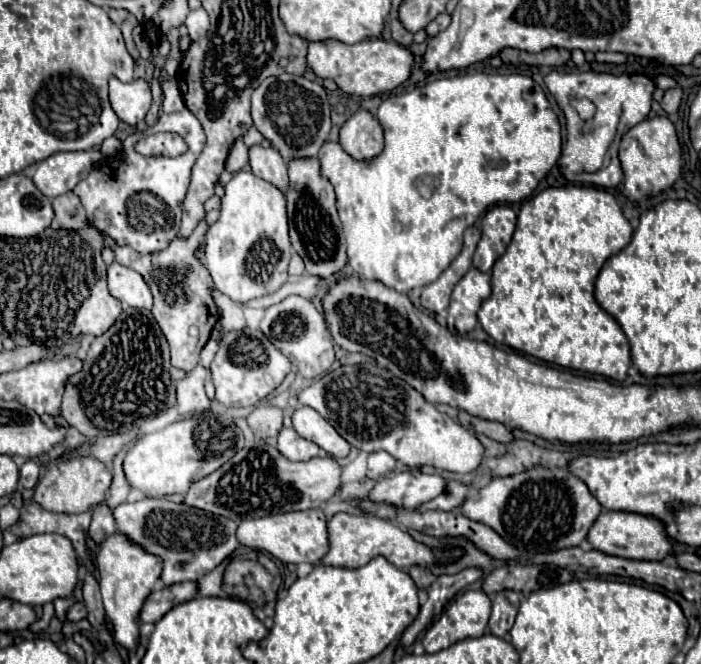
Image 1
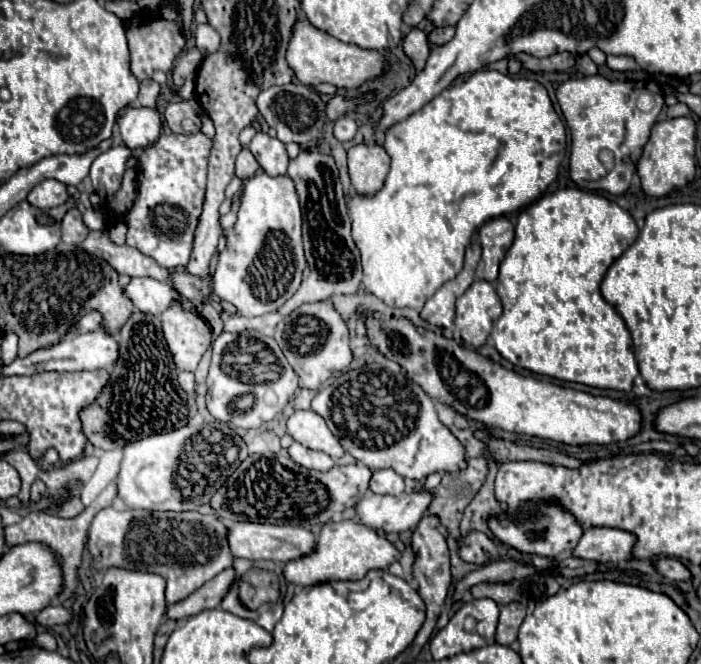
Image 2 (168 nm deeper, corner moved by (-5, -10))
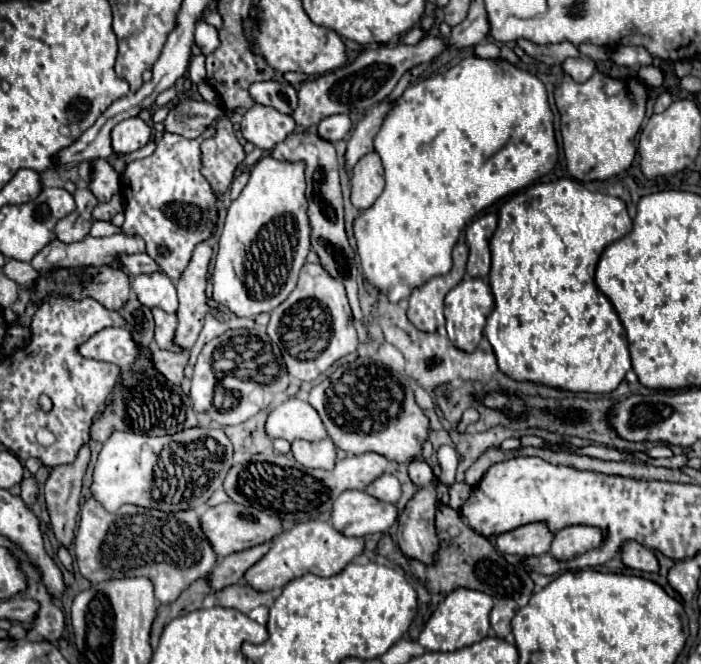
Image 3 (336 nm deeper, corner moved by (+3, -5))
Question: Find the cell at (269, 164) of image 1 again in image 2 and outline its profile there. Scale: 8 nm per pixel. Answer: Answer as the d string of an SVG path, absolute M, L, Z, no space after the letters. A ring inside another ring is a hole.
M258 130L248 146L252 150L252 154L256 156L260 168L270 174L270 176L278 176L278 174L286 174L288 168L288 152L286 146L278 140L268 136L266 132Z

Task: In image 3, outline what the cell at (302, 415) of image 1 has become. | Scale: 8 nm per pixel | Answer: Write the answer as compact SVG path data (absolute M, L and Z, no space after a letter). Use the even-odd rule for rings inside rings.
M290 397L270 411L266 419L266 433L270 439L282 437L286 441L318 441L328 437L316 409L298 397Z

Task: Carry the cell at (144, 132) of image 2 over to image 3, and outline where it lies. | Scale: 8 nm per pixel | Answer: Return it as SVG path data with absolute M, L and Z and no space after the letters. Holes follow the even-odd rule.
M130 117L118 123L112 129L110 137L112 137L112 149L116 153L126 155L144 147L152 137L152 129L140 117Z

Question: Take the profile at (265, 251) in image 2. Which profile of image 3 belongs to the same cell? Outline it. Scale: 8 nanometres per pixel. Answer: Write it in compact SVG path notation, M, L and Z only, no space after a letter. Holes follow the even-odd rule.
M264 155L252 169L246 187L240 197L230 205L224 231L220 235L220 249L214 267L214 291L212 299L226 305L238 317L256 317L258 313L272 311L278 307L296 287L298 271L310 253L310 227L306 217L306 197L304 197L304 163L276 161Z

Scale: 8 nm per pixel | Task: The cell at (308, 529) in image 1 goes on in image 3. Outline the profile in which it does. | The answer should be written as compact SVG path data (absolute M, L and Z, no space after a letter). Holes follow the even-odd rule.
M226 501L222 505L206 509L202 513L200 521L202 521L202 529L204 529L208 541L212 543L218 557L226 557L230 553L244 551L246 547L256 547L258 543L268 543L282 533L282 523L278 517L266 515L254 507L238 505L234 501Z

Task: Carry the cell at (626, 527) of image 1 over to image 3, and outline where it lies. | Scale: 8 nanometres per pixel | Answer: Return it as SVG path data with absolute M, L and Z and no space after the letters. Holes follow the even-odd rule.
M590 525L564 527L554 535L550 553L560 561L568 561L590 549L596 549L602 543L602 539L604 537L598 527L590 527Z

